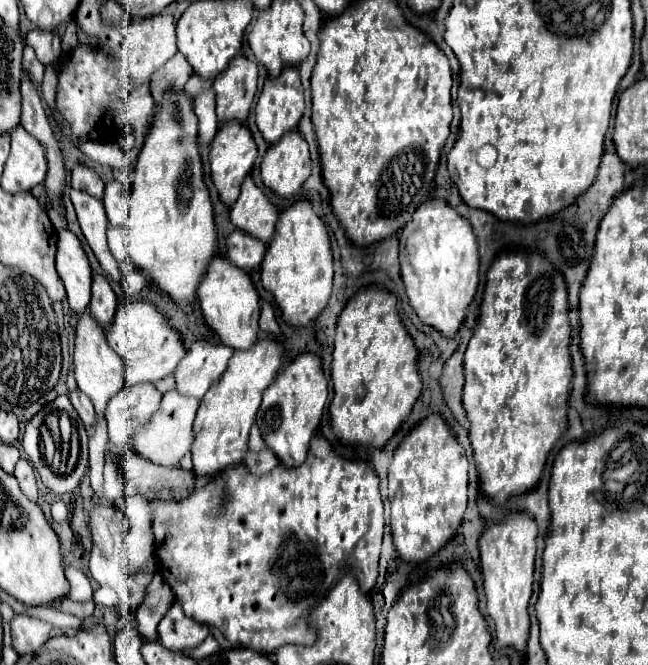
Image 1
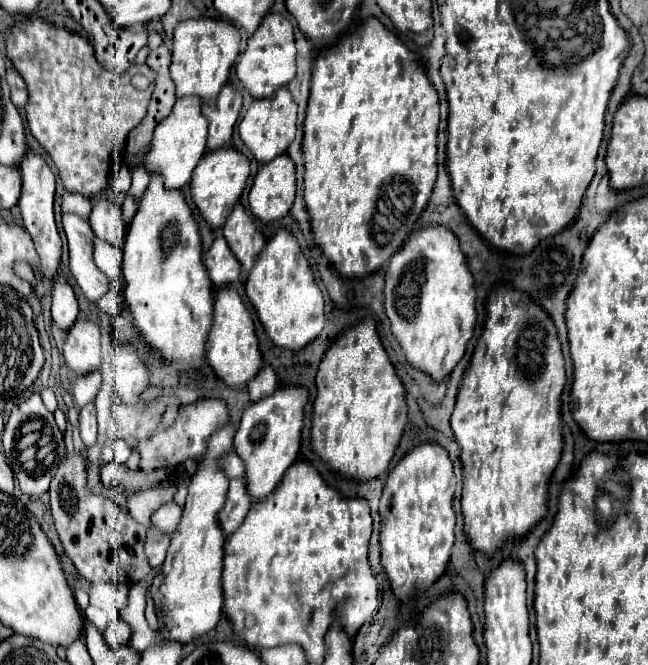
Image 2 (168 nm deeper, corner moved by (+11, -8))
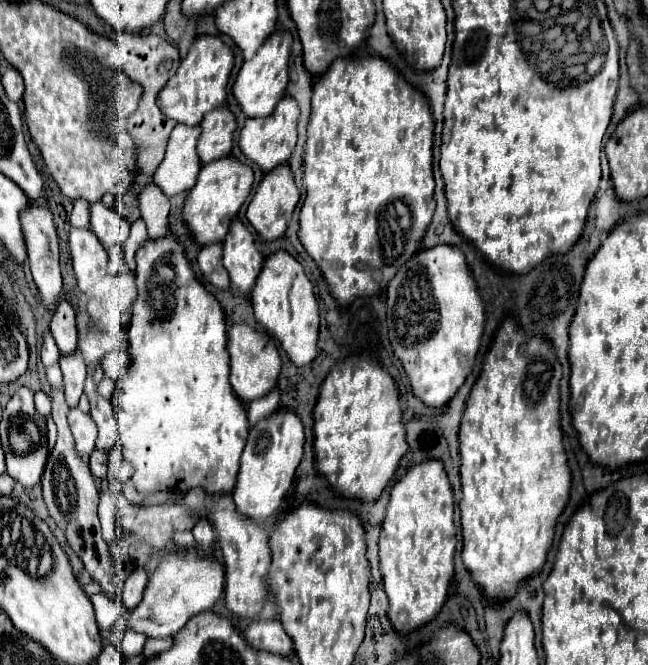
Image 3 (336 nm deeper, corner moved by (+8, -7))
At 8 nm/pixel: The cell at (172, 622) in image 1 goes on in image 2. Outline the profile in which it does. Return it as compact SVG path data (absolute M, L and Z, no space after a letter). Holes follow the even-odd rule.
M228 425L228 427L222 427L222 431L218 431L210 439L210 447L208 447L204 459L200 461L196 473L192 475L192 481L190 481L190 487L188 487L186 505L182 509L182 521L180 521L178 529L172 535L166 559L162 563L162 569L154 577L152 587L150 587L154 605L156 605L156 615L158 615L158 621L162 623L162 635L168 637L168 639L182 641L182 643L190 643L190 641L210 633L216 627L216 623L220 621L220 617L222 617L224 597L222 597L222 583L220 583L220 579L222 579L222 559L224 559L224 535L220 531L220 525L216 523L216 511L220 511L220 507L224 505L224 495L228 491L228 483L230 481L220 471L218 461L220 461L222 453L232 449L234 433L236 433L234 425Z

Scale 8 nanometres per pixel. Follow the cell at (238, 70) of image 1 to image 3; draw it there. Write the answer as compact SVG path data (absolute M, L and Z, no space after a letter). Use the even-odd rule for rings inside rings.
M219 106L219 110L211 110L207 118L201 122L201 138L197 142L197 152L199 160L203 164L229 156L231 144L233 144L233 134L237 128L235 114L229 110L229 106Z

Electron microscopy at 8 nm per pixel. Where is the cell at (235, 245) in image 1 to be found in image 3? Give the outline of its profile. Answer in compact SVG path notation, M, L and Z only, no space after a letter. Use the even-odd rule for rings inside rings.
M219 242L203 246L197 256L197 264L203 278L211 282L215 288L229 288L231 282L227 282L227 270L223 270L221 260L223 260L223 248Z

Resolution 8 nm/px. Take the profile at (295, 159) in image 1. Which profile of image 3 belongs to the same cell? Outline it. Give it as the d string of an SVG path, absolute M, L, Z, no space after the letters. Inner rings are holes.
M283 164L279 170L265 174L259 182L247 208L247 220L263 240L275 240L285 234L287 222L291 220L297 202L299 190L295 186L291 168Z

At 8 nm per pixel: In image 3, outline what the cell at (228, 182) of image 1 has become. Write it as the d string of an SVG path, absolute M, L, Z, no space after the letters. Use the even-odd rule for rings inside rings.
M229 156L219 158L219 162L209 162L207 166L201 168L197 176L197 184L189 190L183 208L183 220L189 224L199 244L223 242L229 230L229 222L237 216L239 208L247 200L251 186L253 186L253 170Z

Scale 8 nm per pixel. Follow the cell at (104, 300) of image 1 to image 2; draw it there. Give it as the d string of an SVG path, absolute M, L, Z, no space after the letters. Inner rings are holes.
M76 321L68 331L62 357L74 375L96 371L100 365L100 329L94 323Z

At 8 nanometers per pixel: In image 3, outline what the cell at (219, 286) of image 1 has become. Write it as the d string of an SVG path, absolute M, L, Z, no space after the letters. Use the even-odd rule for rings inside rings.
M231 324L227 330L227 352L231 358L229 382L241 400L255 400L277 386L281 358L277 348L271 348L267 336L261 336L247 324Z

